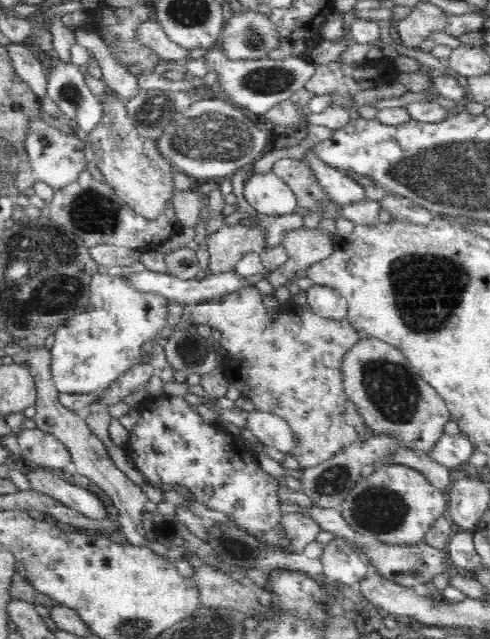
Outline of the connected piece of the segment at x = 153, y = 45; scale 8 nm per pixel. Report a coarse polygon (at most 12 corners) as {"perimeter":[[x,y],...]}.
{"perimeter":[[153,18],[137,26],[135,36],[159,59],[177,61],[189,50],[169,40]]}

